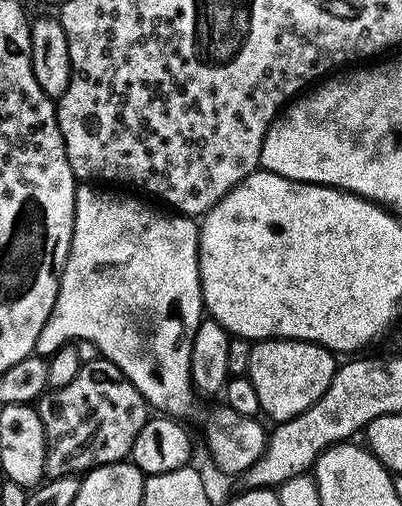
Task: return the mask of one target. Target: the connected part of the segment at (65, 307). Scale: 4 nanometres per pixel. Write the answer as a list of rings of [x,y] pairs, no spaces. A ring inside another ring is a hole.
[[[82,183],[75,191],[75,219],[74,233],[71,235],[70,253],[67,254],[66,265],[63,267],[63,275],[60,278],[58,297],[55,299],[54,309],[47,318],[46,325],[35,342],[34,353],[40,358],[51,358],[58,349],[65,347],[69,341],[86,340],[93,341],[99,354],[117,365],[122,373],[134,385],[153,410],[160,410],[161,414],[175,419],[186,419],[193,413],[196,407],[198,393],[192,384],[190,373],[190,349],[193,348],[194,333],[204,318],[203,299],[201,297],[200,281],[200,228],[199,224],[191,217],[172,211],[160,211],[147,207],[147,205],[134,198],[114,195],[113,190],[102,188],[92,183]]]

